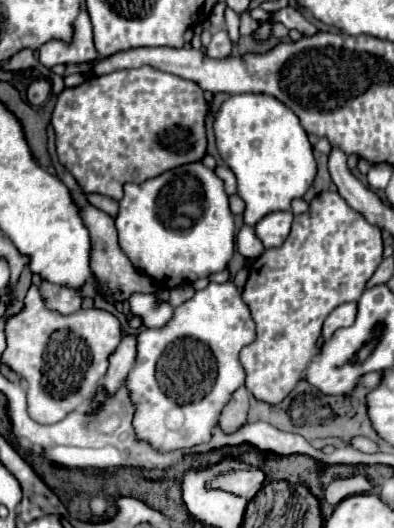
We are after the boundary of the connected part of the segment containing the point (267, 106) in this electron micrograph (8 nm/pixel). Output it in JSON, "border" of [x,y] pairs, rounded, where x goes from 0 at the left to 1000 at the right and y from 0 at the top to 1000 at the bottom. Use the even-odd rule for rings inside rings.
{"border":[[[591,178],[581,182],[546,220],[546,261],[561,299],[602,333],[602,367],[622,383],[617,417],[627,428],[647,428],[668,409],[703,398],[739,398],[739,379],[764,375],[799,337],[794,280],[779,265],[779,250],[759,235],[759,223],[693,182],[678,178]]]}

